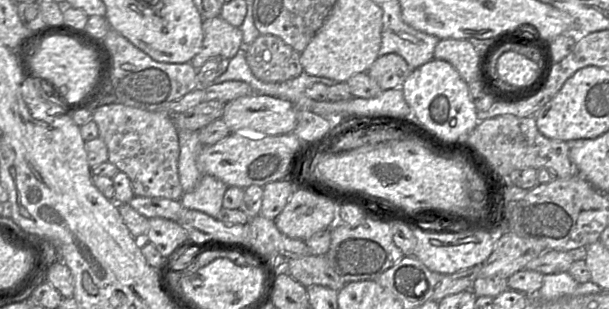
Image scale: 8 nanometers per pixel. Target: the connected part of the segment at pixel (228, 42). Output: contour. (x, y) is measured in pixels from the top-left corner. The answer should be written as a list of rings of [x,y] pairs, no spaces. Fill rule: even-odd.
[[[220,16],[203,21],[203,42],[200,52],[191,60],[198,70],[212,57],[222,56],[232,59],[244,48],[243,33]]]

